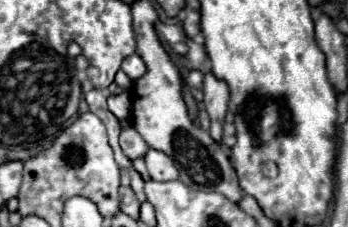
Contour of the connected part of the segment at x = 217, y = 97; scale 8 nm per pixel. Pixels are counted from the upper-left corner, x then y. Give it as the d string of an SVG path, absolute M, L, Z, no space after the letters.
M205 74L203 94L205 94L203 104L205 104L207 114L211 118L209 134L211 134L211 138L217 144L221 144L221 134L223 134L223 124L225 124L225 112L227 112L227 104L229 104L229 88L225 86L225 82L213 78L213 74Z

